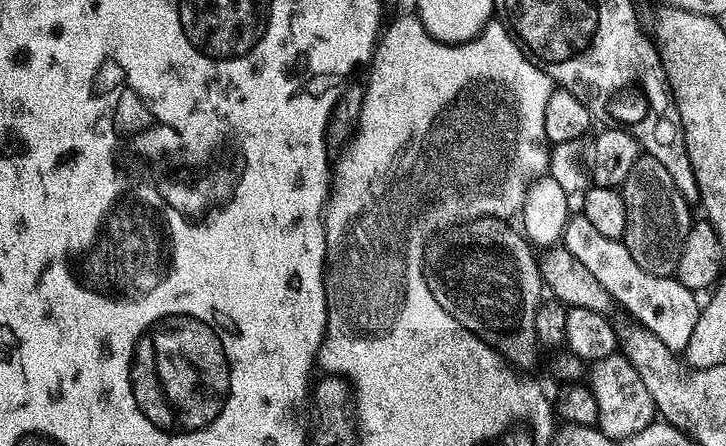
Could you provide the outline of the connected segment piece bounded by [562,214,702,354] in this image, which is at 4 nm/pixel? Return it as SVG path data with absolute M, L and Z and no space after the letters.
M583 214L573 215L565 226L562 247L570 250L570 254L574 254L574 258L582 262L582 266L586 266L586 270L590 270L598 282L602 282L615 303L617 300L624 304L628 311L625 313L631 319L658 334L658 338L662 338L672 352L684 353L686 342L690 342L690 334L694 330L694 322L698 322L700 317L702 304L696 301L699 300L697 293L682 286L682 282L672 276L655 276L642 270L642 266L630 258L630 250L623 242L606 238L606 234L600 233L591 222L586 222Z

